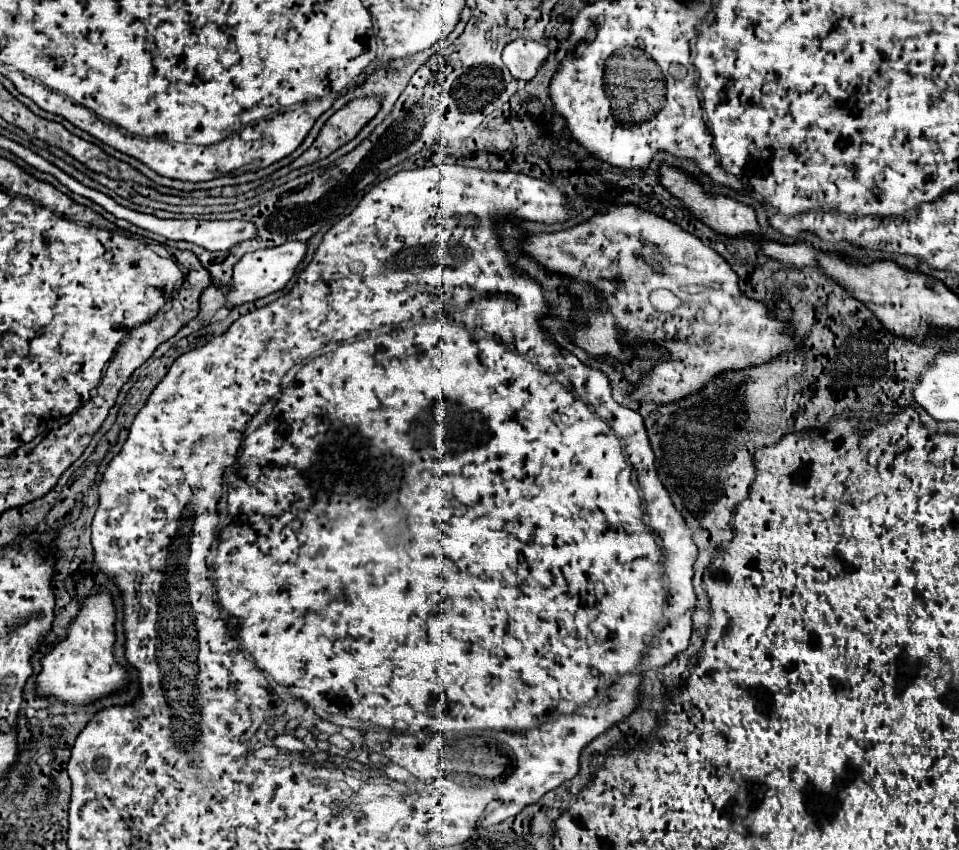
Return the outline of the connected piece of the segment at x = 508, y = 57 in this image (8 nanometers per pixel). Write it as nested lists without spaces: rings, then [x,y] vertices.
[[[514,40],[504,48],[502,54],[504,64],[518,80],[532,80],[546,58],[548,58],[548,48],[540,42],[530,42],[530,40]]]

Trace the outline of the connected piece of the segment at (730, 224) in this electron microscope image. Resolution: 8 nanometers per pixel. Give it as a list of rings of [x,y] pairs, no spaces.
[[[662,166],[660,168],[660,182],[676,196],[684,202],[684,206],[688,210],[694,212],[696,218],[700,218],[704,224],[708,224],[712,230],[724,234],[724,236],[742,236],[742,234],[758,234],[758,222],[756,222],[756,214],[752,208],[738,204],[730,198],[718,196],[718,198],[710,198],[704,194],[704,190],[686,174],[682,174],[682,170],[678,168],[670,168],[670,166]]]

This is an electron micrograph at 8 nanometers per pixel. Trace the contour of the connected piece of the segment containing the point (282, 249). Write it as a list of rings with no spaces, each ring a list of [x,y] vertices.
[[[286,242],[274,248],[264,248],[264,250],[256,250],[256,252],[248,252],[244,254],[238,264],[234,266],[234,276],[232,276],[232,292],[228,294],[228,308],[244,304],[244,302],[252,302],[258,300],[262,296],[268,296],[276,290],[282,290],[288,280],[294,276],[298,264],[304,260],[306,256],[306,242]]]

